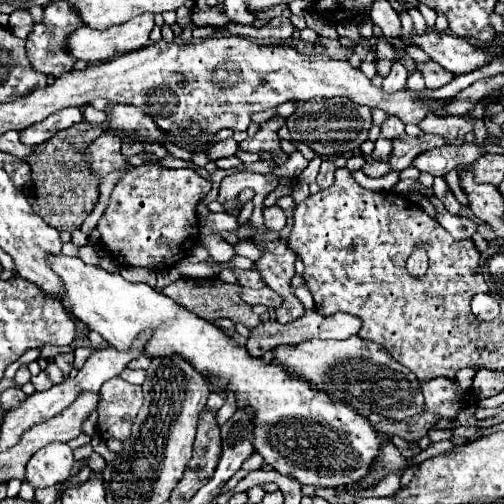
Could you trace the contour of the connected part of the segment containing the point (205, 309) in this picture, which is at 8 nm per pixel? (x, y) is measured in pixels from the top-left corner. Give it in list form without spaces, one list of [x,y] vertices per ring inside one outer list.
[[[179,279],[175,283],[171,283],[169,287],[165,289],[159,289],[163,291],[167,297],[171,297],[175,303],[179,303],[181,307],[193,311],[195,315],[207,319],[207,321],[215,321],[219,317],[227,317],[231,319],[233,323],[243,323],[247,325],[249,329],[255,329],[261,321],[259,321],[259,315],[255,315],[251,311],[251,305],[247,305],[245,301],[241,301],[239,297],[239,285],[229,285],[229,283],[219,283],[217,279]]]

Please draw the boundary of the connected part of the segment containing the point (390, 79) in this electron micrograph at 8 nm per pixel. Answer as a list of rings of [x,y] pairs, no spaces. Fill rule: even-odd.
[[[395,61],[395,63],[393,63],[393,67],[391,67],[391,73],[383,79],[381,89],[383,89],[383,91],[387,91],[387,93],[401,91],[401,89],[405,89],[407,77],[409,77],[409,75],[407,75],[407,69],[405,69],[399,61]]]

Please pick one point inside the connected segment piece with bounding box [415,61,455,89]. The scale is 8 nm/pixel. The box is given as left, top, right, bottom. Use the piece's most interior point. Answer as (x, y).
(435, 76)

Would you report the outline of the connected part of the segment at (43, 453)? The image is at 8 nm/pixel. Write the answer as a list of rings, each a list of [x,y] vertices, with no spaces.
[[[51,443],[29,459],[27,481],[35,489],[63,483],[69,479],[73,463],[73,449],[67,443]]]

